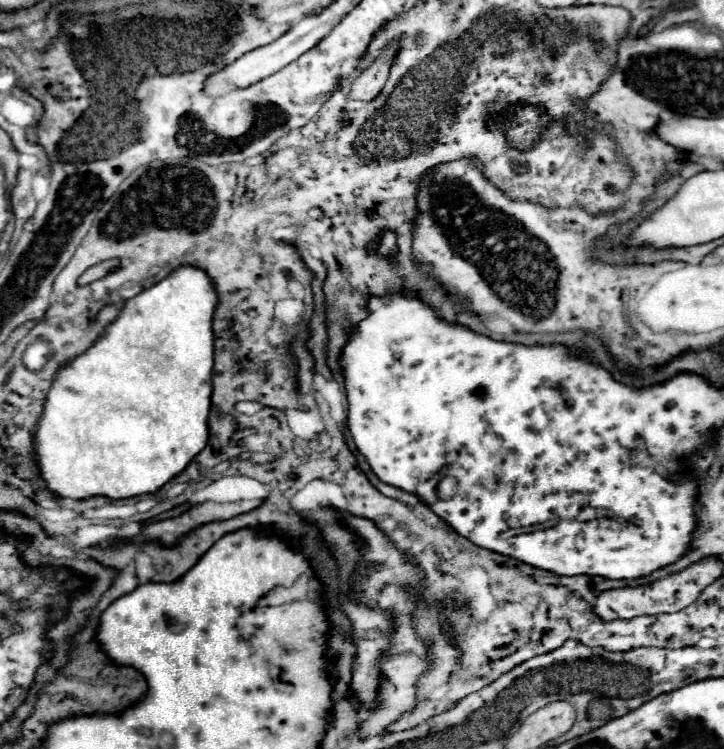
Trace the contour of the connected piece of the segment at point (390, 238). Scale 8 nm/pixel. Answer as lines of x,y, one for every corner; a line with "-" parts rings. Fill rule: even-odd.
384,231
380,235
378,253
382,253
382,255
394,255
396,253
396,235
392,231

